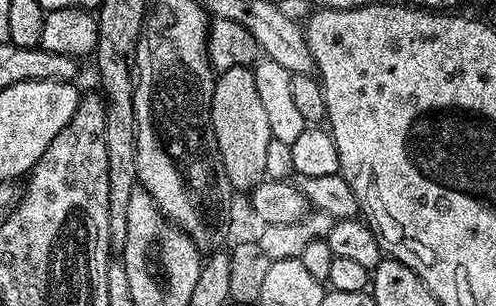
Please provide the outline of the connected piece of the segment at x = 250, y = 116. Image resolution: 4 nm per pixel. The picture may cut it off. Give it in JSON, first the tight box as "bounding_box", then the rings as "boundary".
{"bounding_box":[209,65,274,190],"boundary":[[[240,65],[220,70],[213,82],[213,98],[209,109],[209,118],[213,121],[215,139],[227,179],[234,190],[252,190],[265,177],[267,167],[267,143],[274,139],[271,126],[267,124],[267,114],[263,102],[255,88],[255,75],[252,68]]]}

